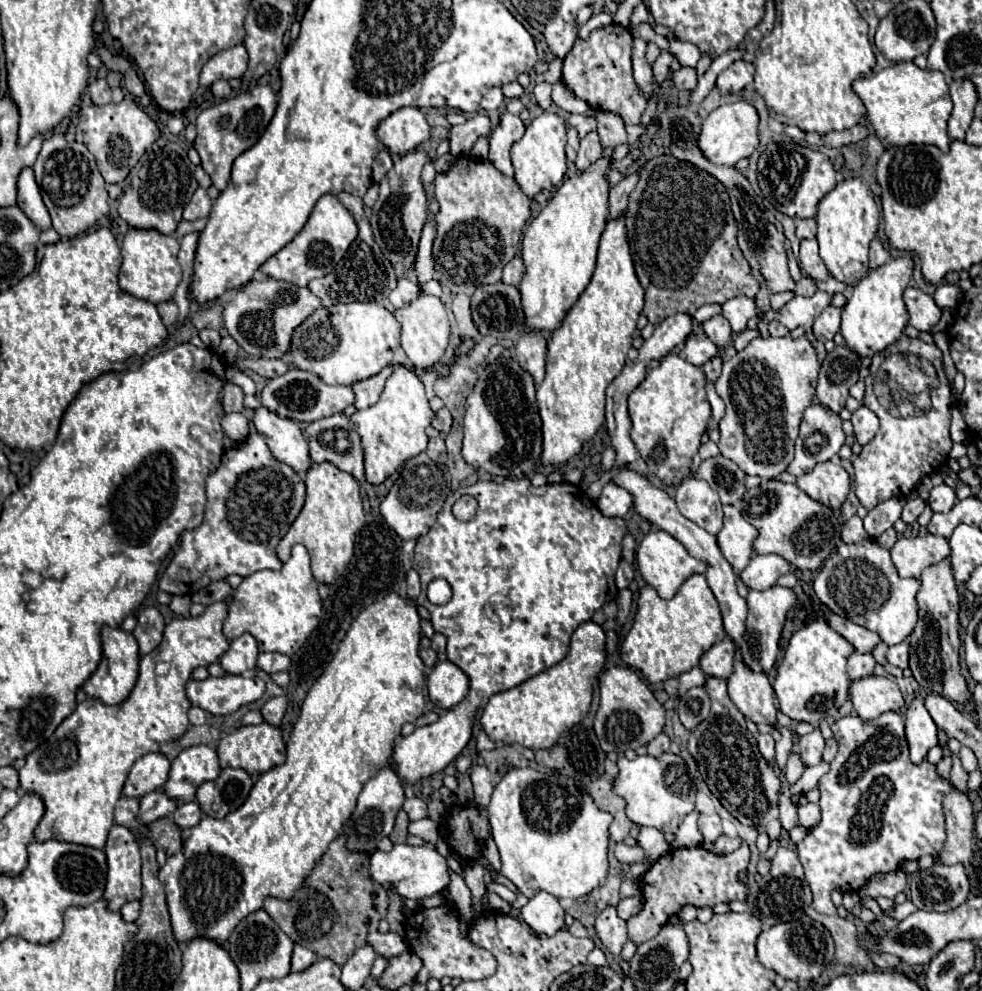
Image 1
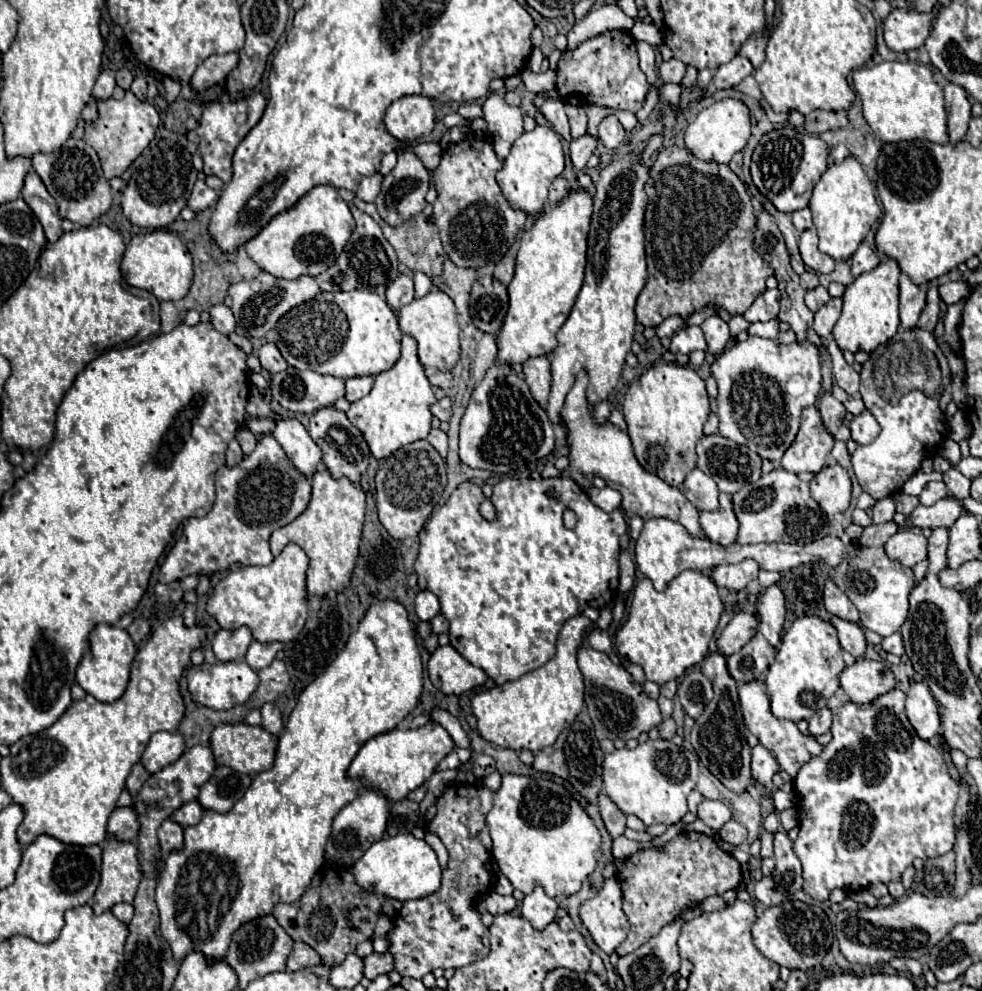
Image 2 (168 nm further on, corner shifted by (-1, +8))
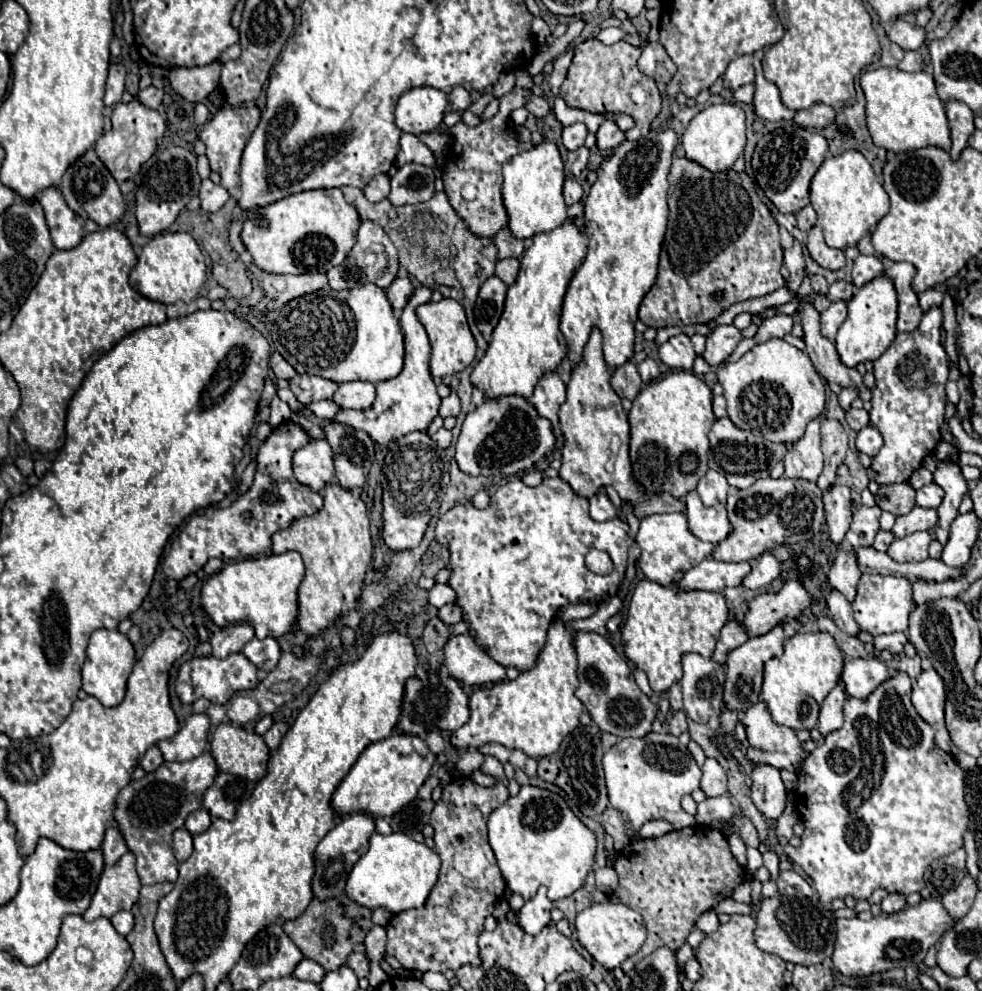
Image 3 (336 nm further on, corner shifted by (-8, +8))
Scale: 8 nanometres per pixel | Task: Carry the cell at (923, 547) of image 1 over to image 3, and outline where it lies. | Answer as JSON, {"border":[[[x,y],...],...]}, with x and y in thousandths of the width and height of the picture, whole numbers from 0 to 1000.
{"border":[[[930,537],[922,543],[909,545],[903,553],[903,559],[911,567],[938,567],[946,561],[944,559],[946,547],[948,547],[946,537]]]}

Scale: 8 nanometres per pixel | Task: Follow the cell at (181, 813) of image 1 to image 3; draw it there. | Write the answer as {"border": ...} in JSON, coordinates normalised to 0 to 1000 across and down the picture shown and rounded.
{"border":[[[205,815],[205,817],[197,819],[197,821],[190,825],[188,836],[190,836],[195,842],[205,842],[205,840],[209,840],[209,838],[213,836],[213,831],[215,831],[215,823],[213,823],[213,819],[211,819],[209,815]]]}

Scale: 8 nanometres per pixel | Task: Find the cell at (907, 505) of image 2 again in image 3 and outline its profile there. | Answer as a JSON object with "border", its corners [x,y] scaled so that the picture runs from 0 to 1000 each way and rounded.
{"border":[[[899,488],[891,498],[891,507],[897,515],[907,517],[909,521],[926,519],[932,511],[932,494],[922,488]]]}

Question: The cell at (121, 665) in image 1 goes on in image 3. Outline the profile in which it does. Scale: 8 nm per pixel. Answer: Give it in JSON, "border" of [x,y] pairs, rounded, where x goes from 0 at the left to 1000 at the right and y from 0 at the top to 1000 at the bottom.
{"border":[[[101,634],[91,644],[89,666],[82,674],[82,688],[85,688],[82,694],[89,700],[97,702],[105,712],[115,714],[115,712],[123,710],[123,706],[127,702],[129,684],[135,676],[135,670],[137,670],[137,656],[135,656],[135,650],[131,648],[131,644],[127,640],[123,640],[121,636]]]}

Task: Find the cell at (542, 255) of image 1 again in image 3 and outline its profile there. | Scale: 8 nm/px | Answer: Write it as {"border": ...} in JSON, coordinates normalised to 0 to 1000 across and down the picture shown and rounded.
{"border":[[[577,222],[571,230],[543,238],[543,246],[535,252],[531,260],[531,272],[529,272],[526,285],[518,289],[516,293],[510,325],[504,329],[500,337],[500,345],[498,345],[494,359],[488,363],[488,367],[480,375],[480,387],[492,394],[496,402],[510,402],[510,400],[520,400],[520,398],[541,402],[543,392],[549,385],[549,381],[557,375],[565,375],[567,369],[573,365],[573,361],[577,359],[577,345],[569,333],[571,303],[575,299],[579,279],[584,279],[594,258],[596,258],[596,236],[581,222]]]}

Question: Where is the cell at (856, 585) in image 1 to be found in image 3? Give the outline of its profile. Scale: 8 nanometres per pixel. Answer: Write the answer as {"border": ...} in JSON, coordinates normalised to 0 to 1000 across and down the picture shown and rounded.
{"border":[[[879,579],[873,591],[873,601],[867,609],[871,616],[871,626],[879,638],[885,638],[887,642],[922,638],[926,632],[926,618],[930,616],[928,587],[924,583]]]}

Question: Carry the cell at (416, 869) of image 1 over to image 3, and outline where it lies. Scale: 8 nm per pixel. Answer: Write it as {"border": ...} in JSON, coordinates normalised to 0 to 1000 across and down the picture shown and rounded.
{"border":[[[400,840],[396,844],[380,842],[376,846],[376,858],[364,868],[359,874],[351,902],[372,916],[392,916],[400,922],[416,918],[416,916],[429,916],[439,900],[439,896],[445,890],[447,884],[447,864],[435,856],[433,852],[423,850],[419,844]]]}

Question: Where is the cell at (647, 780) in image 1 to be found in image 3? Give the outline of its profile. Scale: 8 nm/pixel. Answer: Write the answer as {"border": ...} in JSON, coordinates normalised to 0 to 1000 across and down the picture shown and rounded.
{"border":[[[661,739],[657,745],[634,745],[614,763],[620,809],[638,827],[638,844],[645,846],[661,827],[681,827],[687,838],[706,834],[708,827],[693,815],[693,805],[712,795],[714,775],[700,753],[681,739]]]}

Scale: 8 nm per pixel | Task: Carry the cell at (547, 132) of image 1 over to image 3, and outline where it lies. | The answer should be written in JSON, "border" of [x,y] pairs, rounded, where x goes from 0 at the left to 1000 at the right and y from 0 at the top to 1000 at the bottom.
{"border":[[[553,143],[533,155],[522,157],[518,165],[512,165],[512,206],[518,220],[518,232],[524,240],[537,242],[545,236],[565,232],[577,222],[577,208],[573,204],[573,161],[569,151],[561,143]]]}

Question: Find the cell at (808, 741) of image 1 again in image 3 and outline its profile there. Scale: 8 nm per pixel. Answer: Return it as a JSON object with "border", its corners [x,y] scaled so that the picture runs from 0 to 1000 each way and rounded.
{"border":[[[854,686],[854,690],[844,698],[844,702],[838,706],[836,710],[836,720],[834,720],[834,739],[836,743],[842,743],[844,739],[848,737],[854,737],[856,731],[858,731],[858,710],[860,710],[860,694],[858,694],[858,688]]]}

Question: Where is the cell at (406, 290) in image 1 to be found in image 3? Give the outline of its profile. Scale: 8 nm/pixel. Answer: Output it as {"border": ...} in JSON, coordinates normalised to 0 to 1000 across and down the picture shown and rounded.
{"border":[[[402,281],[400,287],[394,291],[394,303],[396,303],[398,309],[400,309],[402,319],[408,317],[410,309],[416,305],[421,293],[423,293],[423,291],[421,291],[421,287],[419,287],[416,281]]]}

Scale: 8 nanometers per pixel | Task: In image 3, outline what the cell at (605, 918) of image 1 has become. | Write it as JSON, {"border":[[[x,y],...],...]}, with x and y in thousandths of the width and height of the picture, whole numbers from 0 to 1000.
{"border":[[[614,910],[614,912],[604,912],[596,916],[592,922],[586,926],[586,938],[588,938],[588,949],[590,953],[604,965],[606,971],[610,971],[618,979],[626,979],[632,975],[634,969],[641,965],[649,963],[653,953],[659,947],[659,936],[655,930],[655,924],[647,918],[643,918],[636,912],[630,910]]]}

